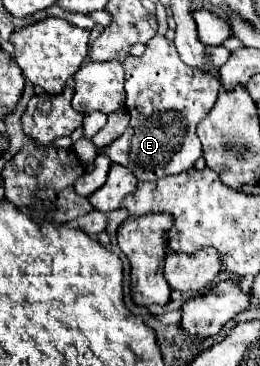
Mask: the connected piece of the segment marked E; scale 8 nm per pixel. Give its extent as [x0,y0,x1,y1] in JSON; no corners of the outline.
[99,34,221,180]

